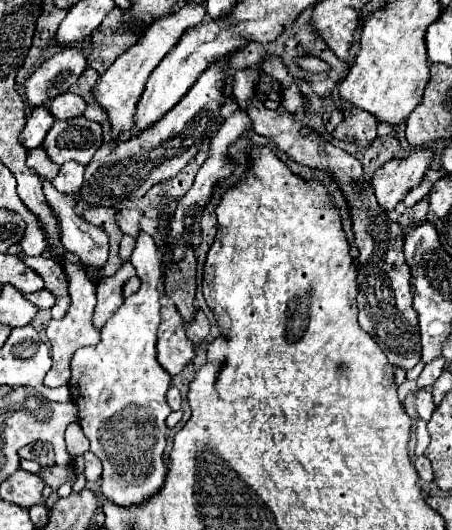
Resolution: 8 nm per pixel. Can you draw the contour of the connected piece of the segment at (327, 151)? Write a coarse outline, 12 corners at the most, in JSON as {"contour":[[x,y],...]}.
{"contour":[[231,97],[293,161],[327,169],[353,219],[359,325],[405,371],[421,361],[403,229],[361,163],[254,97]]}

